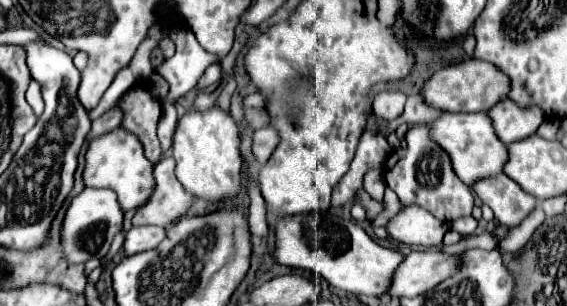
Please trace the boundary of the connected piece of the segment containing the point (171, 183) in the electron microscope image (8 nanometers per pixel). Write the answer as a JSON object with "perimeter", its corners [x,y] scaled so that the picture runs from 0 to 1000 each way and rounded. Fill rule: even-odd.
{"perimeter":[[[289,513],[272,546],[275,578],[275,631],[265,644],[265,657],[247,676],[233,716],[233,735],[282,735],[296,742],[310,729],[317,709],[328,703],[328,690],[346,657],[342,637],[335,637],[325,605],[310,585],[307,565],[310,526],[303,513]]]}

